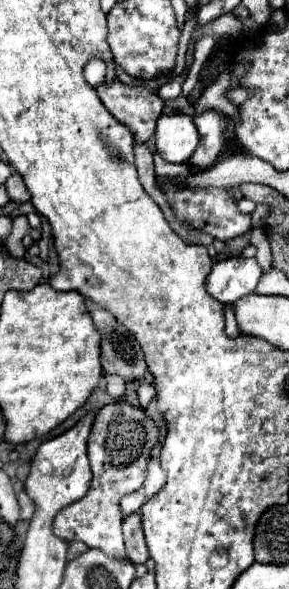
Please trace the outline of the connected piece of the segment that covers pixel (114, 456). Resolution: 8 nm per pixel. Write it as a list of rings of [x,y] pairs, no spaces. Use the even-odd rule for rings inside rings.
[[[124,399],[98,409],[88,437],[88,459],[92,467],[92,487],[84,499],[68,505],[54,517],[54,533],[64,541],[82,541],[90,549],[102,549],[108,557],[126,561],[126,551],[122,543],[122,511],[120,499],[142,487],[146,479],[146,459],[150,447],[158,437],[156,423],[148,419],[142,411],[128,405]]]

